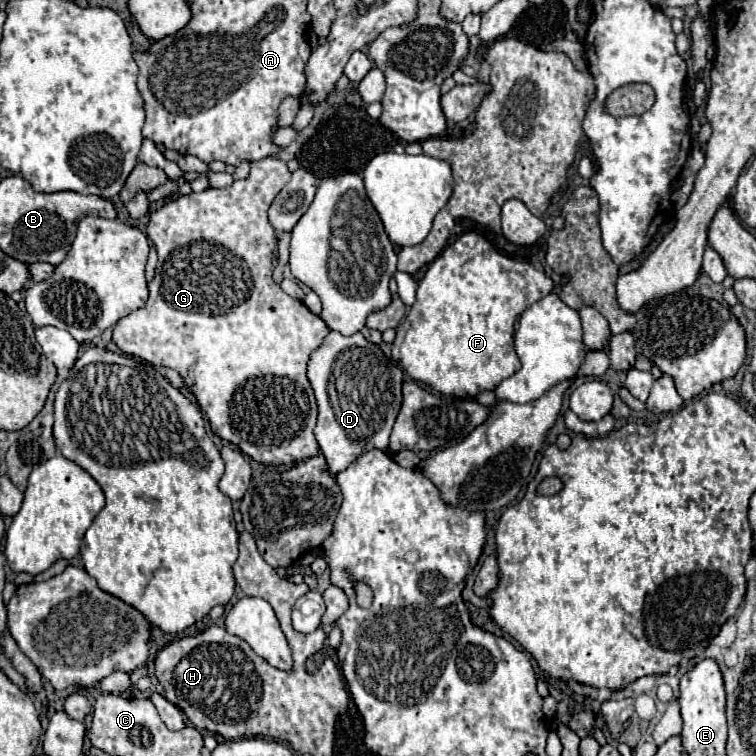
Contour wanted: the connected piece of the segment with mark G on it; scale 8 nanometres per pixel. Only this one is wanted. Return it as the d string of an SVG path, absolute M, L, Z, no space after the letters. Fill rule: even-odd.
M266 157L262 161L252 163L252 171L248 175L248 179L242 181L234 181L230 187L226 189L206 189L202 193L190 193L190 195L182 195L170 203L166 203L164 207L156 209L150 213L150 221L146 225L146 237L154 243L156 251L158 251L158 267L156 267L156 277L148 283L150 289L150 297L146 301L146 305L142 309L132 311L130 315L122 317L112 331L112 341L116 343L116 347L132 357L138 357L150 365L158 365L158 367L170 367L174 371L180 373L180 377L184 379L186 387L192 391L198 407L202 409L202 413L208 417L212 431L238 445L240 451L244 451L246 455L250 455L254 461L262 463L262 465L286 465L286 463L294 463L294 461L306 461L314 455L320 453L316 437L314 437L314 425L316 425L316 399L312 393L312 387L306 379L306 365L308 365L308 357L310 353L324 341L324 337L330 333L330 329L326 329L326 323L314 315L302 301L292 299L290 295L286 295L278 283L272 281L272 261L274 261L274 249L276 249L276 231L268 221L268 207L272 205L274 197L280 193L280 189L286 185L286 181L290 181L290 171L286 167L286 161L282 159L274 159L274 157Z

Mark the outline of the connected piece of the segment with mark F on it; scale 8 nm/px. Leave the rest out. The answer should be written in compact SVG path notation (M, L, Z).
M476 231L464 233L430 263L428 271L420 279L416 301L396 329L392 359L398 361L414 381L426 383L442 395L470 399L482 391L492 391L500 381L520 369L520 361L514 351L516 317L526 307L546 297L550 289L552 281L544 271L538 271L526 261L516 261L498 253L490 241Z

